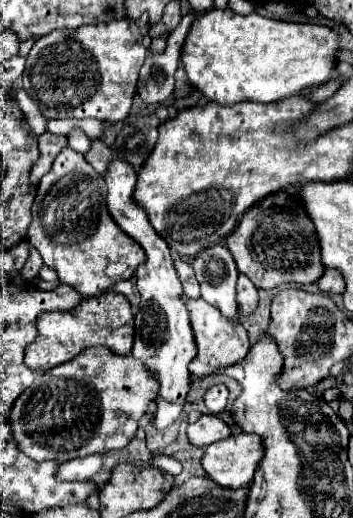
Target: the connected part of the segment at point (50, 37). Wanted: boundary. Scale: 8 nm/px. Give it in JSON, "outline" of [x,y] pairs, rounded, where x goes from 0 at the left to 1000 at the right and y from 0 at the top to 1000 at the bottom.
{"outline":[[[323,37],[317,44],[227,48],[221,56],[159,56],[108,75],[91,98],[79,102],[62,160],[68,176],[113,203],[113,214],[136,230],[272,226],[300,237],[329,237],[357,230],[368,218],[408,110],[414,91],[402,87],[402,64],[385,41],[374,37]]]}

